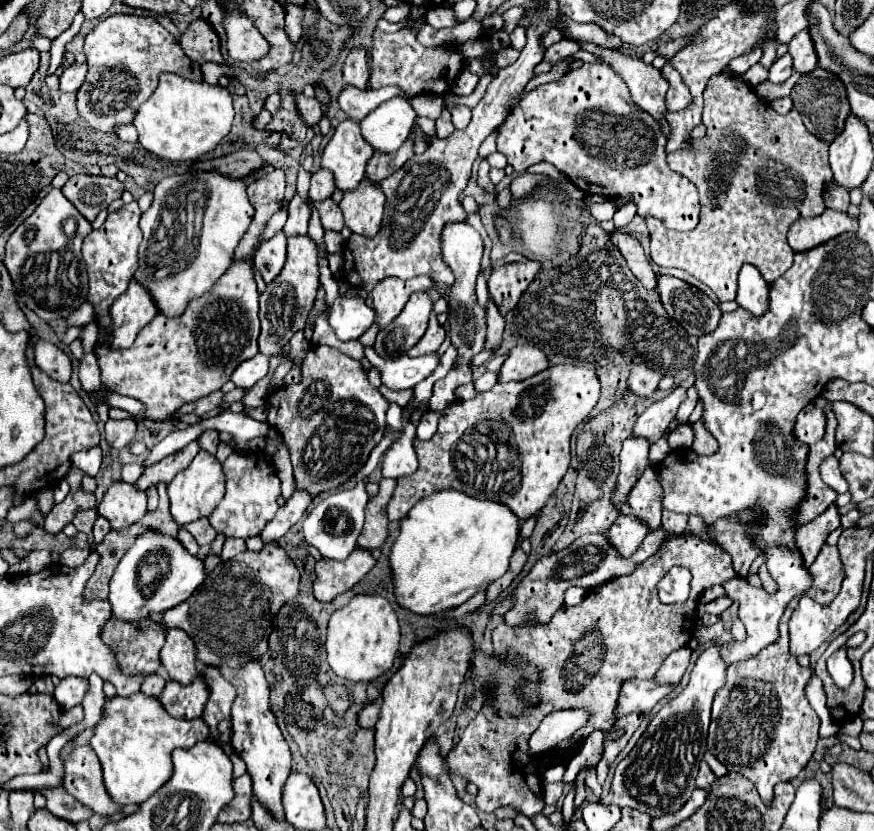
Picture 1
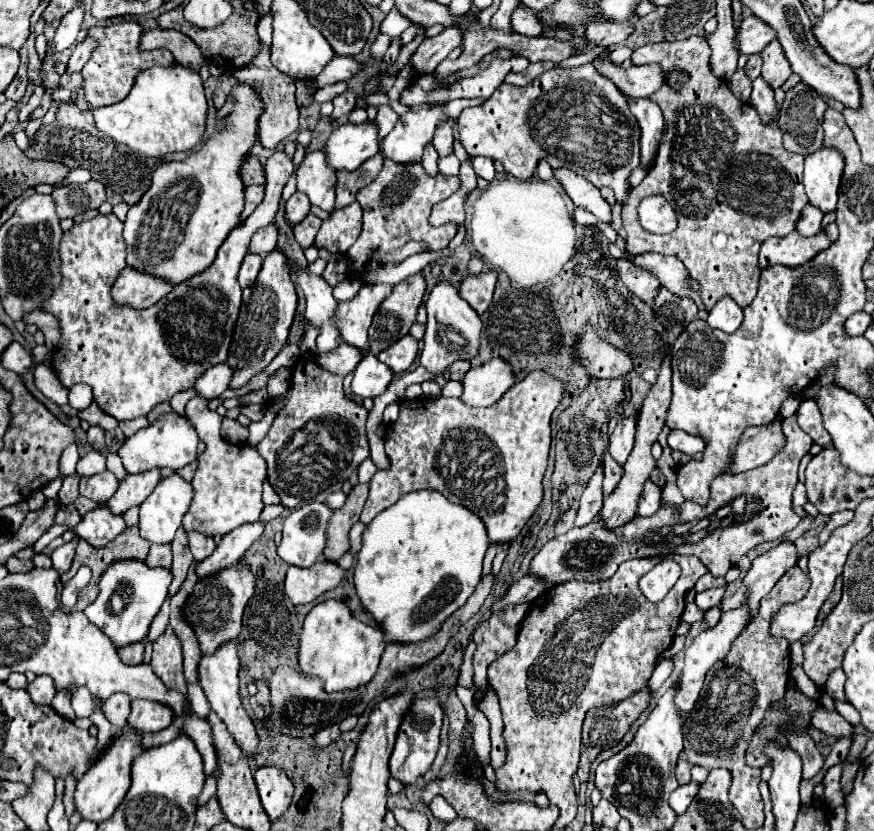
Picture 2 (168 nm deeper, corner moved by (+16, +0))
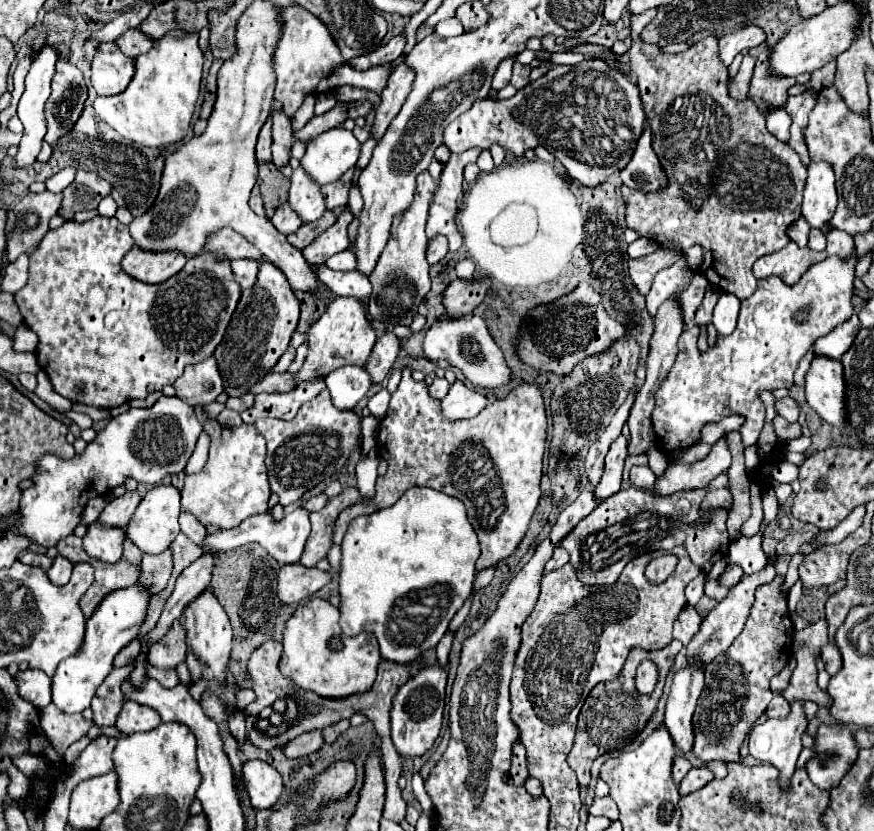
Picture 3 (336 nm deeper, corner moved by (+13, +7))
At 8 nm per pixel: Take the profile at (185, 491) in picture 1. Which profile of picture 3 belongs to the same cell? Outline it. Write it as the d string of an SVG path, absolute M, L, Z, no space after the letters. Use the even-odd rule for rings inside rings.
M157 484L153 490L149 490L141 504L137 506L131 522L127 524L127 536L147 554L161 554L163 550L169 548L171 540L179 534L179 490L173 484Z

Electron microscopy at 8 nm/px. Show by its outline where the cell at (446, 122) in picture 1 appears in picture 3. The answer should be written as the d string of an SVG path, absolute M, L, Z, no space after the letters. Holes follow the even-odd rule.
M423 170L417 180L417 192L413 204L397 214L393 218L391 236L389 242L375 266L375 270L369 274L369 280L373 284L373 292L369 296L369 314L385 322L387 332L391 332L395 326L411 326L413 318L417 316L417 308L425 294L431 290L431 276L429 276L429 264L425 260L425 248L427 248L427 236L425 236L425 222L427 222L427 210L429 204L437 192L437 182L431 180L431 174Z

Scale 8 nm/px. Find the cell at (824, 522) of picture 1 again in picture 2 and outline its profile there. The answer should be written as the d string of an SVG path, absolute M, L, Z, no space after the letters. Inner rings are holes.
M778 543L772 551L756 557L752 561L750 571L746 573L742 585L736 589L734 595L724 597L720 611L726 613L730 609L738 609L742 605L748 605L750 619L758 613L760 599L776 585L776 581L796 565L796 547L794 543Z

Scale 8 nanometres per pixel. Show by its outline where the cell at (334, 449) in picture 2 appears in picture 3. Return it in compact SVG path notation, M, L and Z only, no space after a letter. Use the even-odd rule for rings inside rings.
M327 388L311 402L303 404L293 420L265 418L255 422L257 432L267 440L265 464L269 470L269 484L271 490L279 494L283 506L297 502L307 490L345 468L349 456L355 450L361 450L359 424L361 418L353 410L339 410L331 404Z

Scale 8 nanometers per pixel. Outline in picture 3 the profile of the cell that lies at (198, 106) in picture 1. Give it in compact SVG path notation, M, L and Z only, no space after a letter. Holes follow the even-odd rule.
M191 32L187 38L171 38L163 36L155 42L155 46L135 58L135 76L129 82L127 90L115 96L101 98L97 96L93 102L93 108L97 116L109 124L115 132L119 132L123 138L143 144L143 146L165 146L165 144L175 144L183 140L191 128L191 118L195 112L195 102L199 98L199 86L201 86L201 74L203 74L203 52L197 46L197 32Z

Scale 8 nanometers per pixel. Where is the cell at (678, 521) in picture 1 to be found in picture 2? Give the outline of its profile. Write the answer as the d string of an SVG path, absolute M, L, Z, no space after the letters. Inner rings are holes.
M650 481L644 483L644 491L638 499L638 513L642 517L648 517L652 513L656 513L656 509L660 507L660 489L656 489Z

